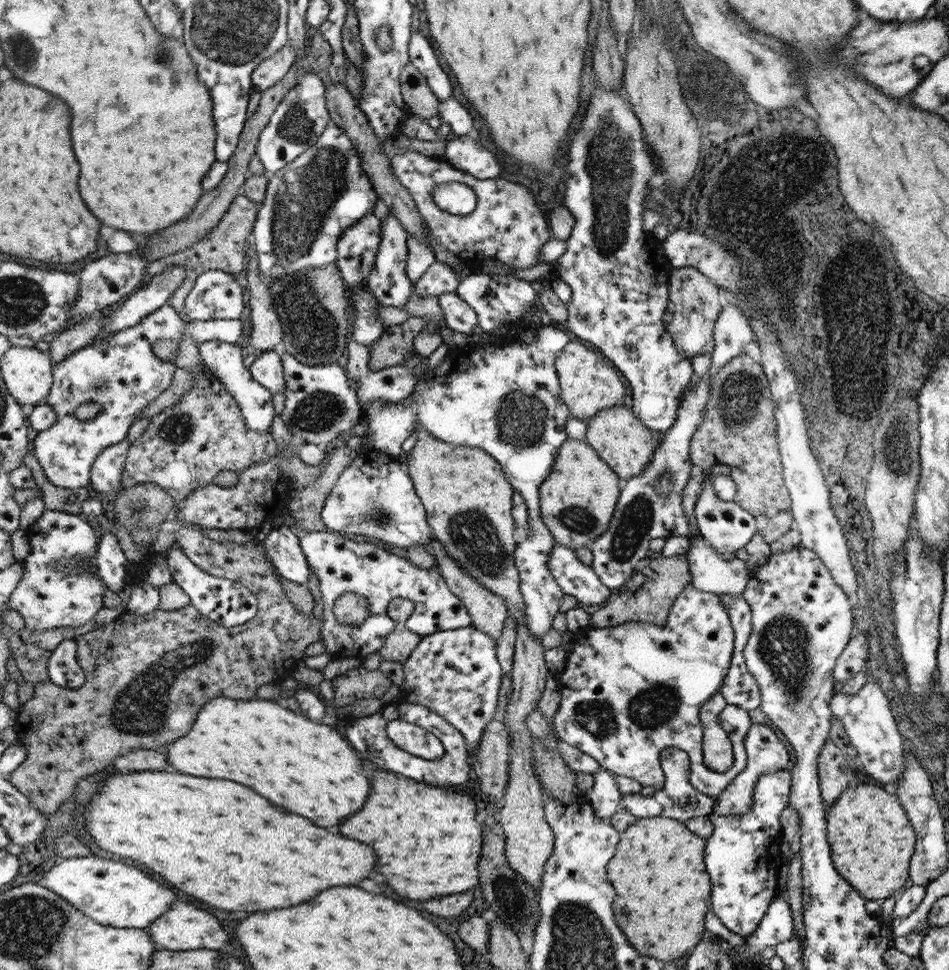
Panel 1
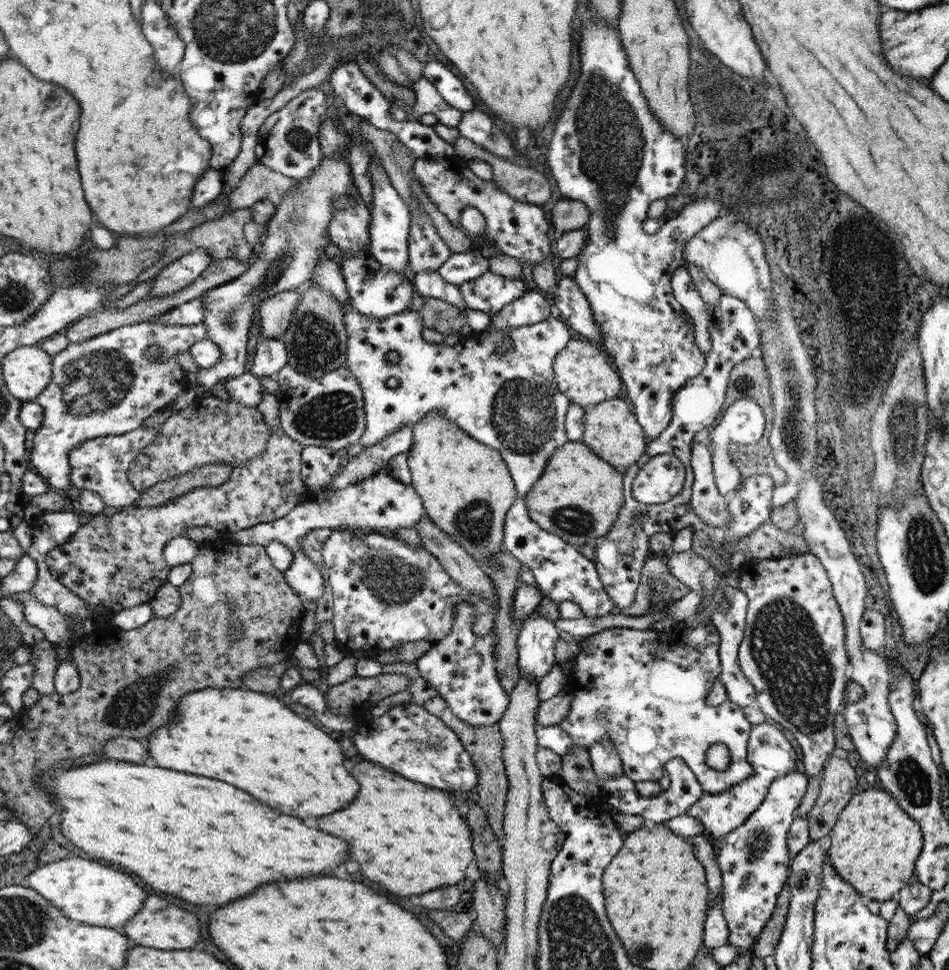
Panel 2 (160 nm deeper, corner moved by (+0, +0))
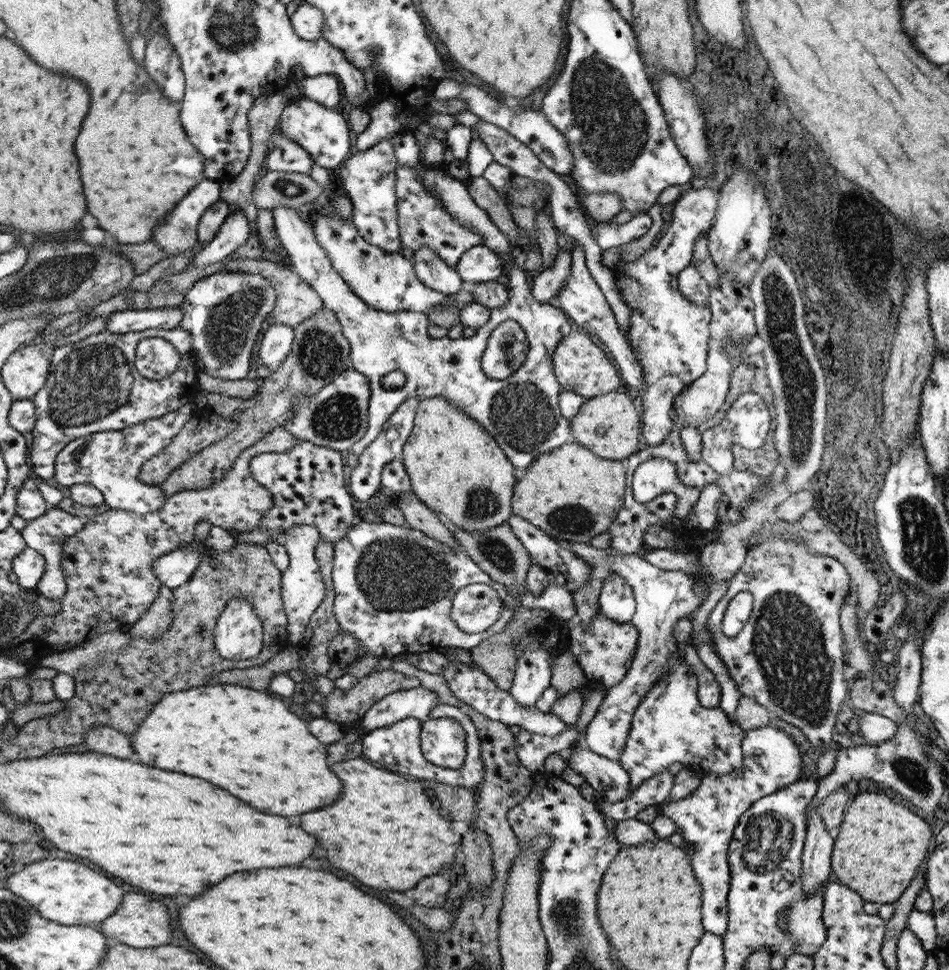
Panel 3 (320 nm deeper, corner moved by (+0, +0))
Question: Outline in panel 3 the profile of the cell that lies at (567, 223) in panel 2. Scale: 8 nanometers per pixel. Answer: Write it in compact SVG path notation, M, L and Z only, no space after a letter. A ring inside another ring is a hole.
M614 192L608 194L590 194L579 199L580 206L586 218L592 224L602 224L612 221L622 209L622 198Z

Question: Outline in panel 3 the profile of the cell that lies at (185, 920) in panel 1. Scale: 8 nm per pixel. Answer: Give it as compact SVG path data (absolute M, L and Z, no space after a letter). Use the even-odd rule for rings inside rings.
M125 894L124 902L118 908L118 912L98 924L97 928L112 943L120 942L132 948L162 946L162 944L170 944L172 940L172 924L170 924L170 916L166 908L160 902L150 900L148 896L142 896L142 894Z

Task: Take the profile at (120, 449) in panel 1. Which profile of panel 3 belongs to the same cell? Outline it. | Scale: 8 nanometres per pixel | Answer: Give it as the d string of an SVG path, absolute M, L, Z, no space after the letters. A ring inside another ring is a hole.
M186 403L176 412L127 426L122 430L97 432L69 442L55 456L56 484L71 487L93 484L102 491L104 508L148 514L157 512L167 501L159 485L149 485L138 480L142 465L176 438L177 432L193 417L197 407Z

